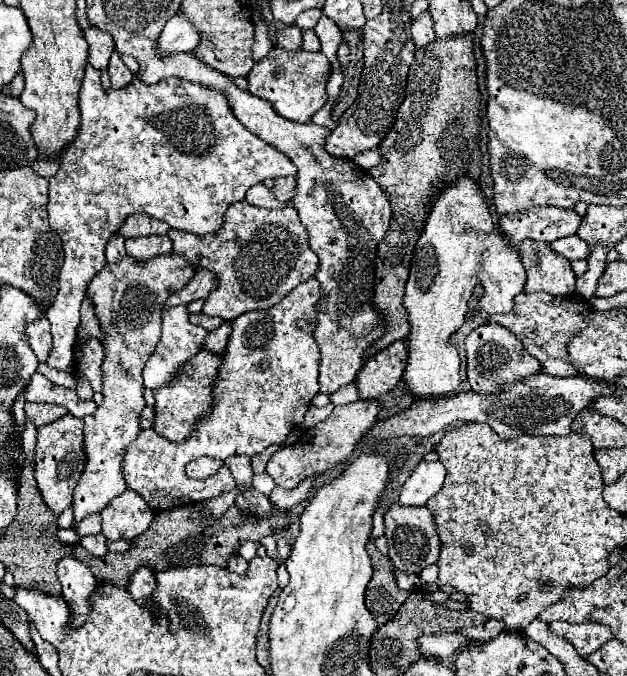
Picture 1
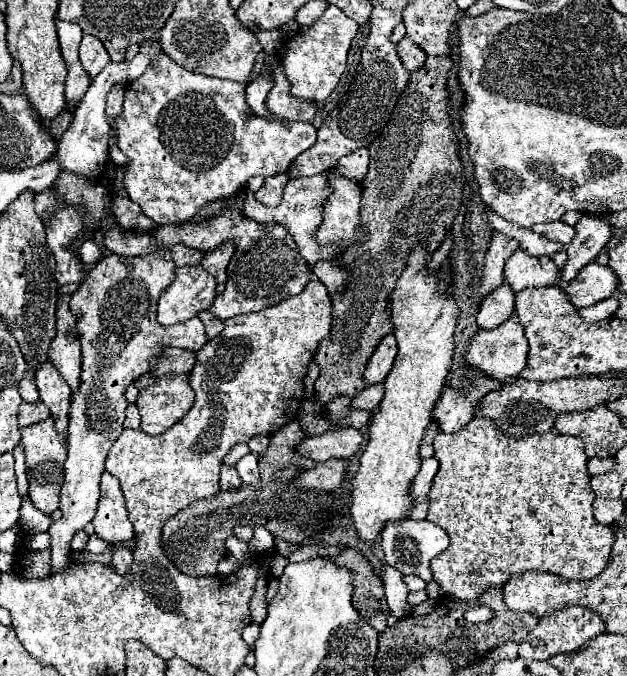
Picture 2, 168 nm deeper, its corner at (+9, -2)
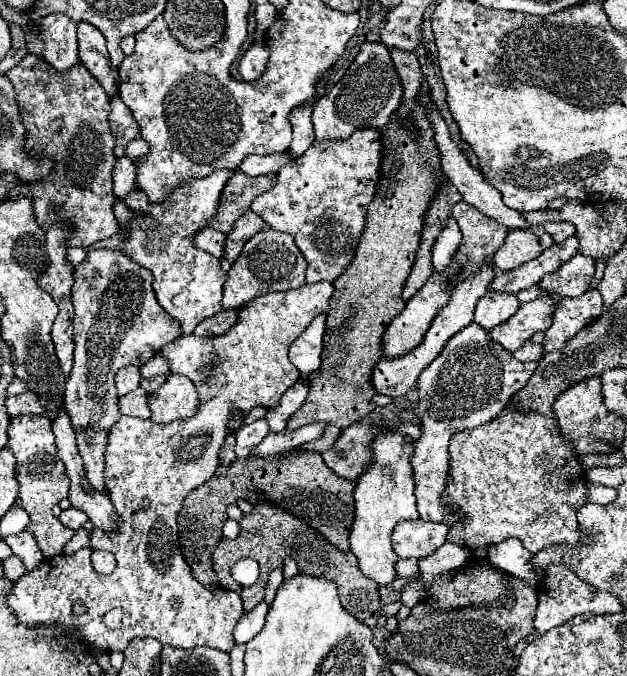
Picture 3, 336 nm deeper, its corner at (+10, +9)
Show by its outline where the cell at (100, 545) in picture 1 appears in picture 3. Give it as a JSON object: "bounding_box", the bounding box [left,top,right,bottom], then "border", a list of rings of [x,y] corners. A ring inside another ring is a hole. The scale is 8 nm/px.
{"bounding_box":[58,507,88,529],"border":[[[72,507],[66,509],[66,511],[62,511],[58,519],[62,521],[62,525],[66,525],[66,527],[70,527],[70,529],[80,529],[80,527],[88,521],[86,513],[82,513],[82,511],[78,511],[78,509],[72,509]]]}

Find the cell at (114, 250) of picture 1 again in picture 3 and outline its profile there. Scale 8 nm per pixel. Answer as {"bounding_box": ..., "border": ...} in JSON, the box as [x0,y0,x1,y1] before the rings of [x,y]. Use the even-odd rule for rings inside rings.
{"bounding_box":[66,247,86,265],"border":[[[70,247],[68,249],[68,253],[66,253],[66,261],[70,261],[70,265],[80,265],[80,261],[84,261],[86,259],[86,249],[82,249],[82,247]]]}

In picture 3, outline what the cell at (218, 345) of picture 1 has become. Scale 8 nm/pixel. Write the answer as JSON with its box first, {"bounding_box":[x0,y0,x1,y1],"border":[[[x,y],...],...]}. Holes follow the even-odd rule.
{"bounding_box":[140,353,170,379],"border":[[[156,353],[150,361],[146,361],[146,365],[140,367],[140,377],[142,379],[150,379],[150,377],[156,377],[156,375],[168,375],[168,373],[170,373],[168,363],[160,353]]]}

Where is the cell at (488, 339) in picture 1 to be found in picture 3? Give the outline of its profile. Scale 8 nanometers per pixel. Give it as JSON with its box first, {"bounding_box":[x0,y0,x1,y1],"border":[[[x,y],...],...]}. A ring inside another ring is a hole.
{"bounding_box":[490,297,554,353],"border":[[[538,297],[534,301],[522,303],[514,317],[490,331],[492,339],[504,349],[514,353],[524,341],[528,341],[536,331],[546,331],[552,325],[554,301],[550,297]]]}

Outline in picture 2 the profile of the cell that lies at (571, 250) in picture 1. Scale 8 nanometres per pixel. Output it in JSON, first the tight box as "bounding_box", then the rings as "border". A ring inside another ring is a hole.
{"bounding_box":[487,212,565,256],"border":[[[487,212],[489,216],[489,222],[491,222],[491,228],[497,230],[497,232],[503,232],[511,238],[515,238],[519,244],[521,244],[521,250],[525,250],[527,254],[531,256],[553,256],[555,252],[563,252],[565,246],[563,244],[555,244],[555,242],[549,242],[547,238],[539,236],[539,234],[533,234],[529,228],[521,228],[517,224],[511,224],[503,218],[499,218],[495,212]]]}

